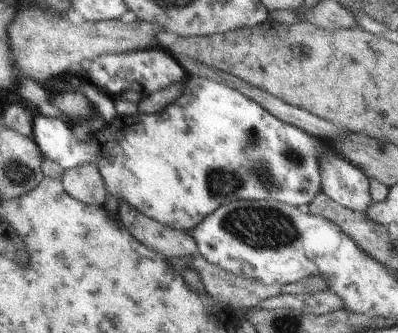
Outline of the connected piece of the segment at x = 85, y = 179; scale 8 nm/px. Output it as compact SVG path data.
M94 163L65 168L60 179L65 189L80 202L102 207L108 201L105 180Z

